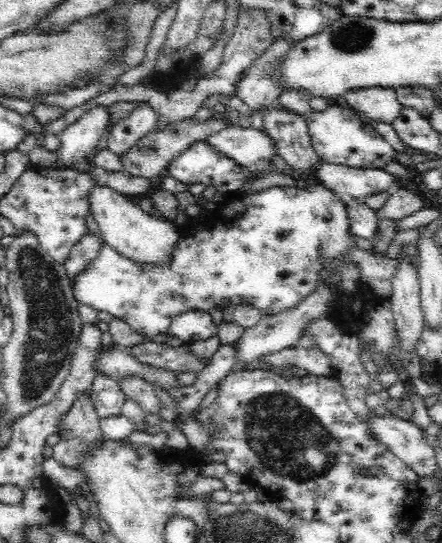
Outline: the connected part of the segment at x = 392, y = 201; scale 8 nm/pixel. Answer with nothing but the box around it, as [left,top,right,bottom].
[376,189,424,220]

